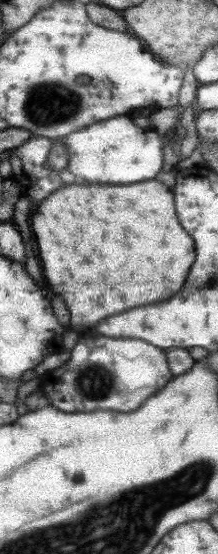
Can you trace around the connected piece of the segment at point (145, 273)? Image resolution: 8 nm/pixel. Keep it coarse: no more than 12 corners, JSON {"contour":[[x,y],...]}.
{"contour":[[161,181],[33,214],[73,327],[171,299],[195,261]]}

